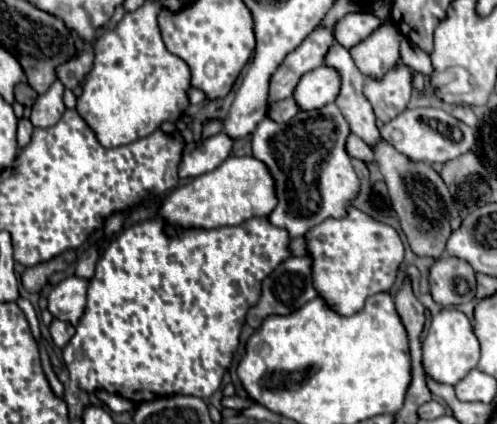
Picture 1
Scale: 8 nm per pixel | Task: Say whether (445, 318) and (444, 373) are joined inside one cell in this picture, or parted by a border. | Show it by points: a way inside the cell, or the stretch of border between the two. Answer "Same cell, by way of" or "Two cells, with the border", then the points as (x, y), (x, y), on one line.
Same cell, by way of (446, 346)

